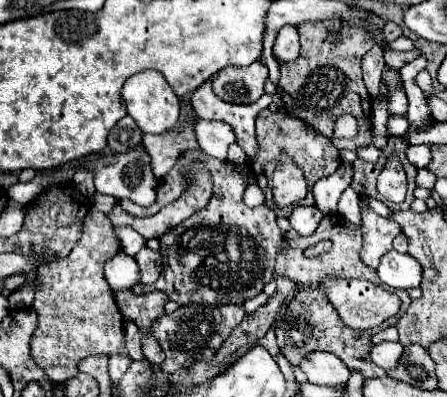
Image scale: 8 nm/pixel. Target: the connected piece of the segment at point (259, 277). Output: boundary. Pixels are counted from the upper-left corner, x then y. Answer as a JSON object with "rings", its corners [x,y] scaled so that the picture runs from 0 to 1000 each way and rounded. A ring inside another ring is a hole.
{"rings":[[[418,378],[353,463],[340,519],[313,519],[286,501],[268,504],[266,514],[300,544],[336,544],[353,534],[421,474],[418,426],[438,403],[470,428],[479,489],[456,529],[430,539],[358,599],[362,690],[336,730],[362,730],[398,766],[546,766],[555,751],[582,741],[595,710],[613,700],[613,650],[635,599],[609,524],[591,516],[562,524],[546,514],[541,489],[550,458],[541,438],[528,433],[523,413],[474,398],[447,378]]]}

